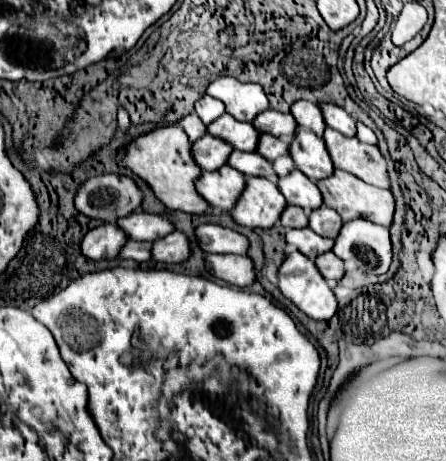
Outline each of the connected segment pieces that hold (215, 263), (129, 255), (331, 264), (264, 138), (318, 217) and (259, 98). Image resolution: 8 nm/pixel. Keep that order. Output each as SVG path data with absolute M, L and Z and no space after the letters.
M207 255L213 275L235 287L249 287L255 281L255 265L247 255Z
M127 241L125 247L121 249L119 257L125 259L135 259L135 261L149 261L151 259L151 243L143 243L143 241Z
M323 253L315 259L321 275L325 277L325 281L329 283L329 287L337 287L337 283L343 279L345 275L345 265L339 257L335 257L335 253Z
M263 133L263 135L261 135L261 139L259 139L257 153L261 153L263 157L267 157L269 161L275 161L277 157L281 157L281 155L287 155L287 153L289 153L289 143L281 141L279 137L271 137L271 135Z
M319 207L315 211L311 211L309 215L309 227L329 239L335 239L339 235L339 229L343 227L343 219L339 217L339 213L335 213L329 207Z
M219 77L207 87L207 95L225 103L227 113L239 121L253 121L259 113L269 109L267 95L261 85L241 83L235 77Z

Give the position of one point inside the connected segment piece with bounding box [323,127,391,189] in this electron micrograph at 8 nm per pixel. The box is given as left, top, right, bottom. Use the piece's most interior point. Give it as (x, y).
(348, 153)

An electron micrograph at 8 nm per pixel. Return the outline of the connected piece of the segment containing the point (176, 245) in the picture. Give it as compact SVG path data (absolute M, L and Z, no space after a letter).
M173 231L171 235L153 243L153 259L161 263L183 263L191 257L191 243L181 231Z

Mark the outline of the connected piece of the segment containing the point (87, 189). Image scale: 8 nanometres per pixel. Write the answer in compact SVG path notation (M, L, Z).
M105 173L87 179L75 197L75 207L87 217L115 223L143 203L143 191L131 175Z

